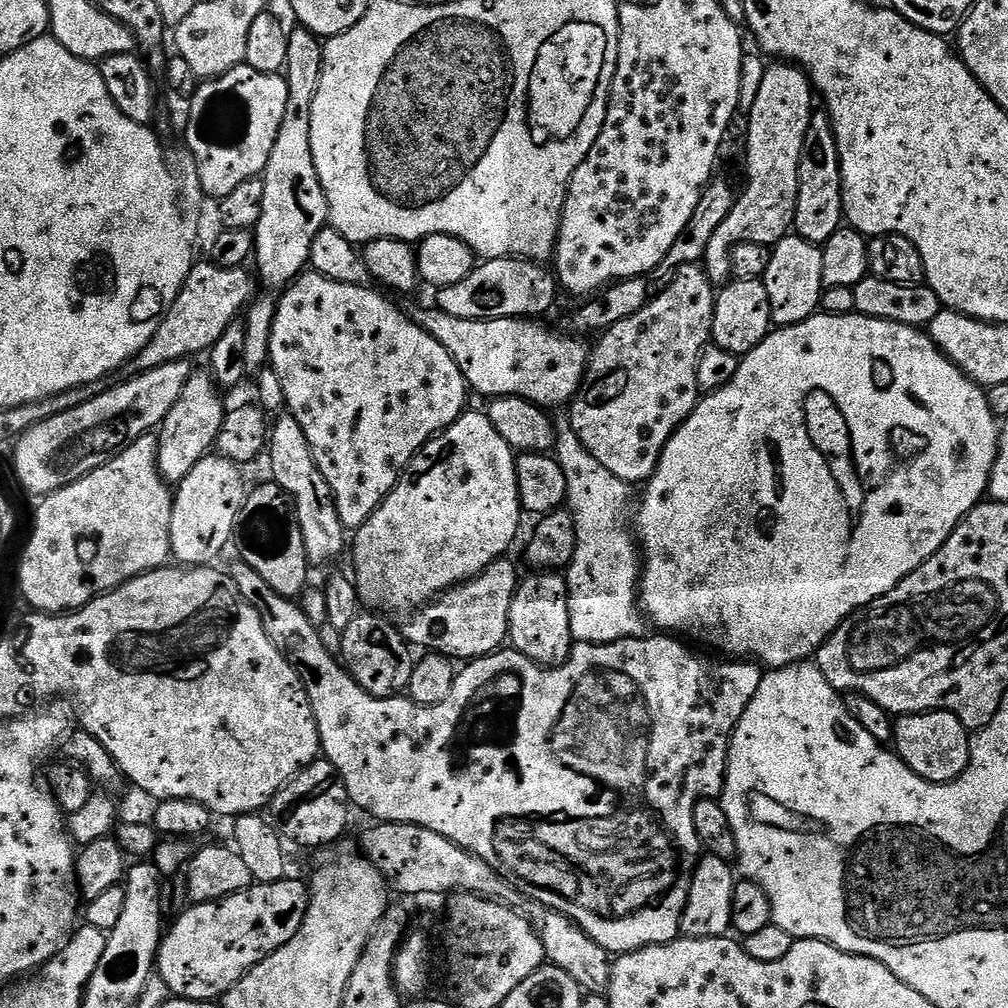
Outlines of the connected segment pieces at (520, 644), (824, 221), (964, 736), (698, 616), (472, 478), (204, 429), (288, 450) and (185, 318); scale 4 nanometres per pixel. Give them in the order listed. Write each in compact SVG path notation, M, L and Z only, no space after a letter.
M540 570L536 576L524 576L516 587L514 602L510 606L510 626L508 635L510 644L515 651L526 654L526 658L533 660L535 664L555 666L568 661L568 655L572 653L572 631L570 630L570 606L568 605L568 581L563 575L552 570Z
M813 111L810 118L810 130L806 130L806 138L802 142L798 182L800 189L794 225L795 235L801 236L806 242L822 246L845 223L840 155L836 145L836 131L832 128L832 120L827 111Z
M919 712L901 716L895 721L895 726L892 735L894 751L906 766L910 766L910 770L914 770L914 774L935 784L948 784L957 780L966 770L970 758L970 732L962 726L962 722L958 722L958 718L952 712Z
M817 314L809 320L803 320L801 324L789 324L769 331L765 340L741 359L738 374L734 374L731 382L722 386L722 390L707 393L696 405L690 418L686 418L686 422L672 435L670 442L666 442L654 474L646 482L646 487L643 489L643 491L645 490L644 497L641 498L640 509L636 512L636 520L634 512L634 536L638 541L639 551L642 553L642 571L638 577L638 607L640 611L651 623L653 620L660 627L657 629L663 630L665 633L679 634L689 641L701 640L702 643L717 648L720 651L717 653L723 654L725 657L747 658L749 661L759 662L768 670L811 661L815 657L816 649L822 647L832 637L833 630L847 616L853 616L859 608L873 604L875 600L882 598L890 590L894 590L894 586L898 586L898 582L902 582L910 573L918 570L918 566L922 566L922 562L929 560L946 542L946 538L950 538L950 534L966 518L966 514L970 514L970 510L974 510L976 505L985 499L992 467L996 461L996 451L1000 445L1000 424L990 410L984 394L985 389L973 382L967 374L958 370L958 366L954 366L954 362L950 362L940 353L936 344L928 337L927 331L911 328L905 324L886 322L859 314L850 316Z
M465 411L464 415L456 419L445 432L433 436L427 444L423 444L420 451L416 453L415 458L409 462L408 467L400 475L400 481L396 483L391 494L380 503L378 510L374 510L374 514L361 528L355 529L356 541L353 544L351 541L350 544L353 572L351 572L351 575L354 577L354 583L360 595L361 605L368 607L369 604L372 607L369 609L372 610L397 608L398 611L404 612L403 614L408 614L413 610L423 608L425 604L432 603L437 596L442 595L449 588L455 588L458 584L465 584L466 581L473 580L478 573L489 568L495 560L501 559L507 553L504 551L515 542L516 535L520 532L522 509L520 507L518 478L516 477L516 458L517 453L506 442L506 438L502 438L502 434L498 434L498 430L494 430L490 418L483 411Z
M204 370L193 371L186 386L182 386L178 402L174 402L170 414L166 414L158 429L158 470L165 484L180 484L182 478L198 466L200 459L213 451L226 411L226 403L220 395L222 392L216 381Z
M285 410L275 417L268 434L268 446L266 449L266 461L272 467L271 479L292 499L292 505L296 507L296 517L298 526L302 526L302 542L306 546L309 565L313 569L320 568L323 564L328 564L331 560L336 560L340 556L340 551L345 551L346 540L344 536L346 529L338 518L336 503L332 497L330 486L326 478L322 478L322 470L318 470L318 462L314 462L314 454L310 450L310 442L306 442L306 430L298 426L298 422L292 417L292 413Z
M197 259L193 263L190 274L186 274L186 282L182 282L178 298L174 298L174 302L160 319L154 338L150 338L146 347L124 365L122 372L125 377L131 378L137 373L149 372L175 360L188 360L199 352L207 353L222 334L226 334L227 327L236 322L252 303L258 292L258 284L247 267L223 268L204 260Z

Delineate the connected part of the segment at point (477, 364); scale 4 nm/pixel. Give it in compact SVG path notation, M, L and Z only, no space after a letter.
M438 307L411 309L412 321L430 338L442 342L454 358L458 370L462 370L464 380L473 393L487 398L497 396L517 396L538 404L545 410L553 410L559 404L567 405L572 397L580 390L584 382L584 372L588 369L590 348L581 337L575 334L565 334L563 331L555 332L552 328L540 324L536 318L498 318L497 320L467 320L454 318L454 314L446 314Z

